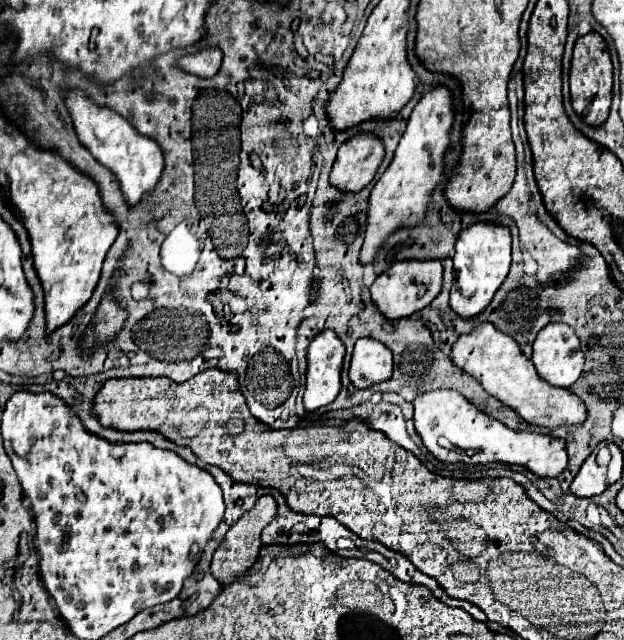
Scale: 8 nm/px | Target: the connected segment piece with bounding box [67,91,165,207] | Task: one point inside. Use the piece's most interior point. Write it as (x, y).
(137, 161)

